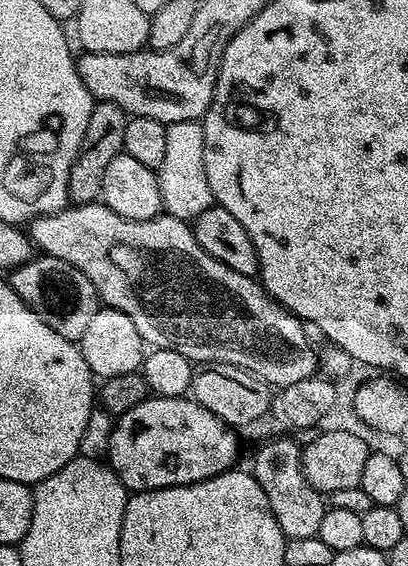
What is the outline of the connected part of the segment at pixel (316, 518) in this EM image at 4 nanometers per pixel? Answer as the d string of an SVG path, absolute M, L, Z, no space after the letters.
M268 439L254 449L256 452L253 475L257 486L265 490L265 498L269 498L269 510L273 510L273 518L277 518L277 526L281 526L288 540L317 536L325 511L324 493L309 486L305 478L301 466L303 450L300 441L275 439Z

